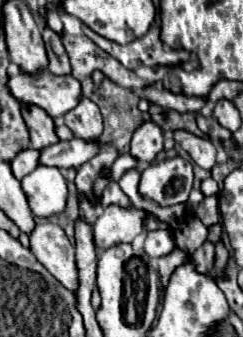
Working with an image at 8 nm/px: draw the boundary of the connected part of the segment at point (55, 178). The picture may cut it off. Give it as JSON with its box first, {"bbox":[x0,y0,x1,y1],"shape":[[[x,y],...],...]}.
{"bbox":[21,166,67,218],"shape":[[[37,166],[21,180],[21,186],[35,216],[51,218],[65,210],[67,182],[59,168]]]}

